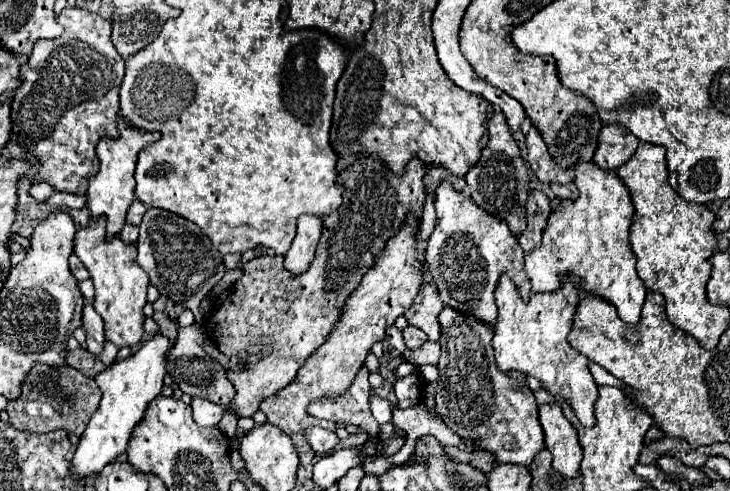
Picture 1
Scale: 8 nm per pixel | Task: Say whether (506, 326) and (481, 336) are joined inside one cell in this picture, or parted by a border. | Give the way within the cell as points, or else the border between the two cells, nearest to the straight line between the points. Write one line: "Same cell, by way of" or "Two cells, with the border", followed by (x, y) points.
Two cells, with the border (493, 329), (492, 348), (495, 352), (496, 366), (504, 374), (518, 371), (527, 377)

